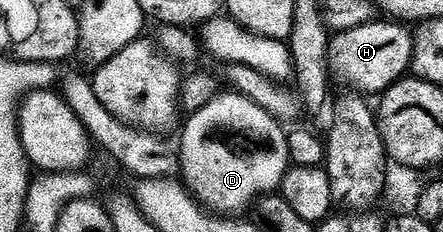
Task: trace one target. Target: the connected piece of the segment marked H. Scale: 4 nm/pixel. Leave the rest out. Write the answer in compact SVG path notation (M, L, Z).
M367 22L349 32L333 35L330 40L330 56L340 67L340 72L354 85L362 88L363 93L376 92L382 94L391 84L405 79L409 75L414 53L414 36L407 32L400 22L384 22L374 24Z

